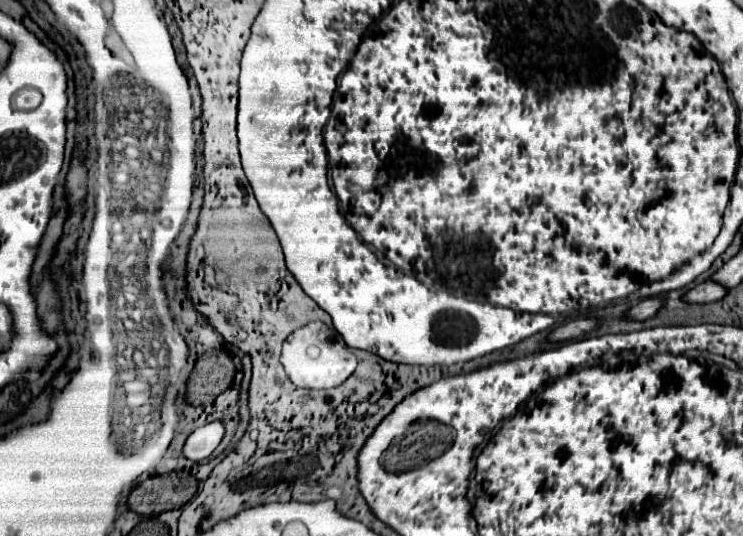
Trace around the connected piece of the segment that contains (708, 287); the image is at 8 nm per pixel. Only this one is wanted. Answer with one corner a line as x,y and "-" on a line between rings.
711,280
701,282
697,286
693,286
691,290
685,292
683,302
687,304
709,304
709,302
717,302
721,296
725,296
725,288
711,284

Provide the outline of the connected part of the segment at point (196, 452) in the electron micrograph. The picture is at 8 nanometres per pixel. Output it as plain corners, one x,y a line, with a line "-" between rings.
211,422
211,424
197,428
183,446
185,458
191,462
201,462
201,460
209,458
209,454
219,446
223,432
225,430
223,430
221,422

